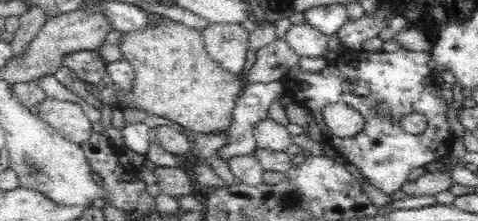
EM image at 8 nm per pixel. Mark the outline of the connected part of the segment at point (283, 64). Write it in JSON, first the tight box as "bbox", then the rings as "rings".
{"bbox":[247,38,300,84],"rings":[[[284,38],[261,48],[256,52],[256,62],[247,71],[249,82],[259,82],[259,84],[269,84],[275,82],[291,68],[297,65],[300,58]]]}

